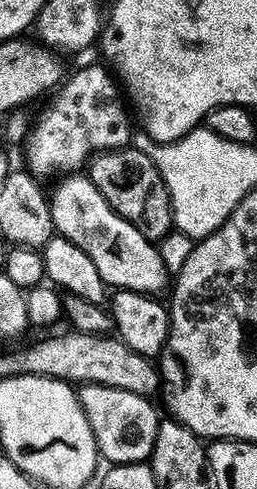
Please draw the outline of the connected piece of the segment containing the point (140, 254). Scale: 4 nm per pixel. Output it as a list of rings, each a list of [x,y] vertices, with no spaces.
[[[69,174],[56,181],[57,189],[51,192],[53,227],[56,235],[74,243],[95,264],[106,286],[123,292],[142,292],[156,297],[170,287],[171,272],[161,257],[154,241],[149,240],[131,222],[127,222],[99,194],[99,190],[85,174]]]

